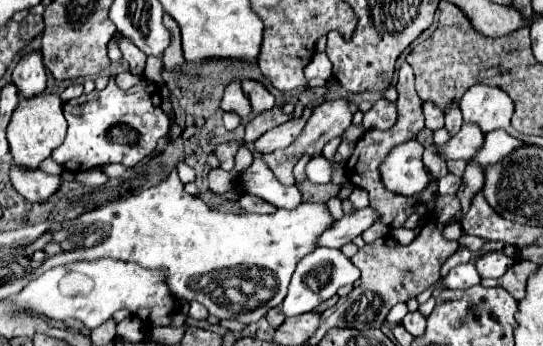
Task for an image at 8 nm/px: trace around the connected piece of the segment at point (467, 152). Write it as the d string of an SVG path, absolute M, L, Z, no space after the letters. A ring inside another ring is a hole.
M463 124L461 130L449 138L449 142L445 144L435 144L435 154L443 160L469 160L473 156L473 150L477 150L477 146L481 146L481 130L477 130L477 126L473 124Z

